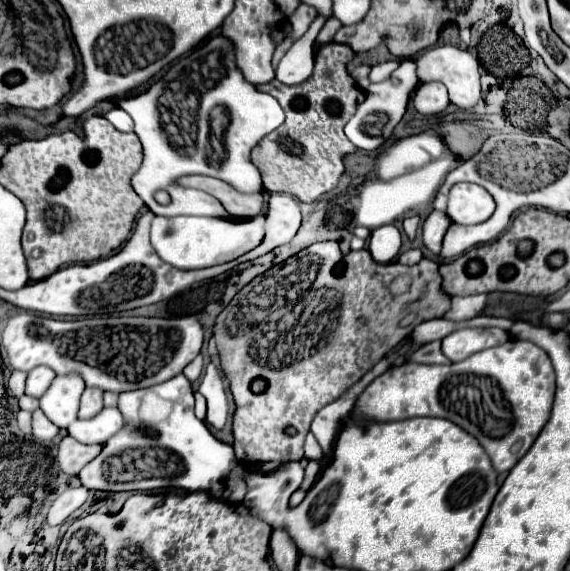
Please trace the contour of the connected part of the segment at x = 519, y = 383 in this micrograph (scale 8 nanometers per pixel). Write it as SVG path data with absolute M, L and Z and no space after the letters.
M508 339L506 343L498 345L498 347L490 347L490 349L484 349L484 351L478 351L474 355L470 355L468 359L460 361L460 363L448 363L448 365L418 365L418 363L404 363L400 367L390 367L386 373L382 373L378 379L374 379L366 391L362 391L362 395L358 395L350 415L344 419L344 425L348 421L398 421L398 419L410 419L410 417L442 417L442 419L448 419L452 423L456 423L458 427L462 427L464 431L468 431L470 435L474 435L478 439L478 443L484 447L486 455L490 457L492 461L492 467L496 469L496 473L504 473L504 471L510 471L522 457L524 453L530 449L530 445L534 443L534 439L538 437L540 429L546 425L548 417L550 417L550 409L552 409L552 401L554 401L554 369L550 365L550 359L546 355L544 349L540 349L538 345L534 345L532 341L522 341L522 339Z

